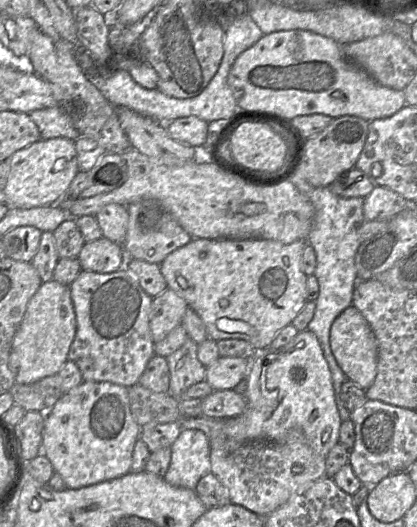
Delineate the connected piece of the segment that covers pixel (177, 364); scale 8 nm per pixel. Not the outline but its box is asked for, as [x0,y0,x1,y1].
[166,338,206,399]

